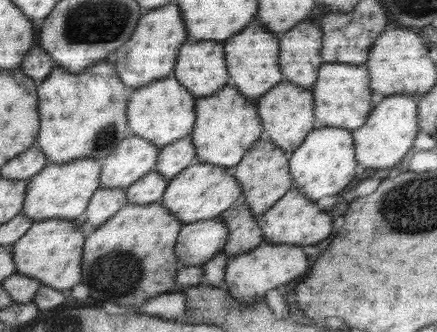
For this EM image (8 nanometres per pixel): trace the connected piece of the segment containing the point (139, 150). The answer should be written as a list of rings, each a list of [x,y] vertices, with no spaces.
[[[125,137],[102,159],[100,187],[125,189],[155,169],[159,148],[143,137]]]

